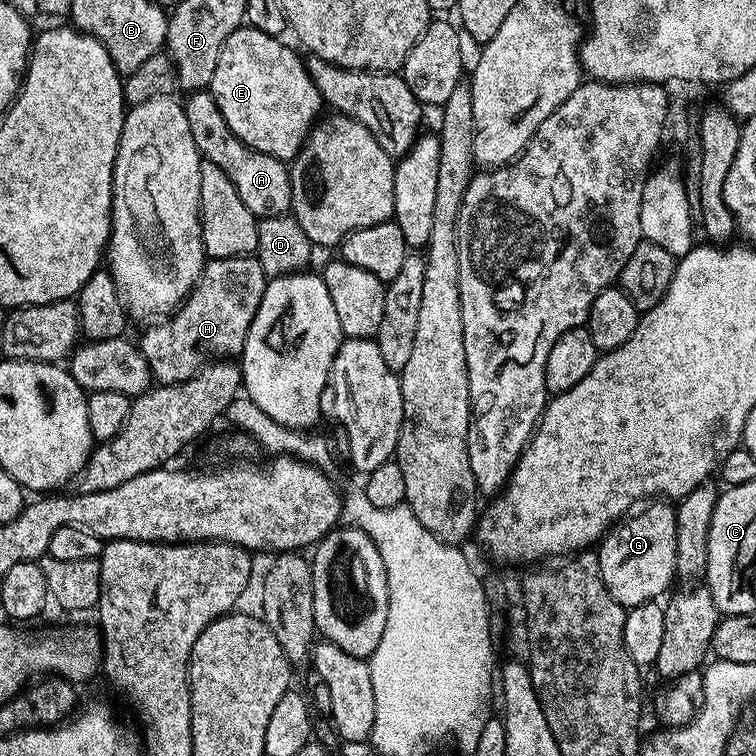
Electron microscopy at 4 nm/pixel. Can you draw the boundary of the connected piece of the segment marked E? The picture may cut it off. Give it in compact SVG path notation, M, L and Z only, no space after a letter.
M251 26L234 30L234 34L230 34L230 38L226 38L222 46L222 54L218 54L218 66L214 66L210 91L218 110L224 115L230 130L234 130L238 139L262 154L270 154L279 160L291 162L300 153L313 124L321 119L320 108L325 107L325 102L320 96L318 86L314 86L310 78L305 57L300 57L301 53L295 47L287 48L284 42L283 39Z

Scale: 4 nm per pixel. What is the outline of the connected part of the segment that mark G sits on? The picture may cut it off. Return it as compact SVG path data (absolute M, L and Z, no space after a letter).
M652 502L644 507L648 506L649 508L642 509L637 516L629 515L627 518L621 519L598 544L600 577L604 580L606 590L618 603L624 605L625 609L659 601L661 599L659 596L676 580L675 507L668 502Z

